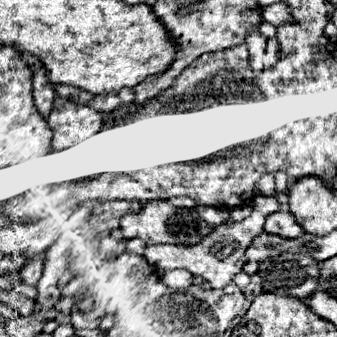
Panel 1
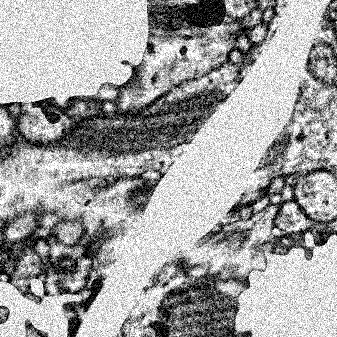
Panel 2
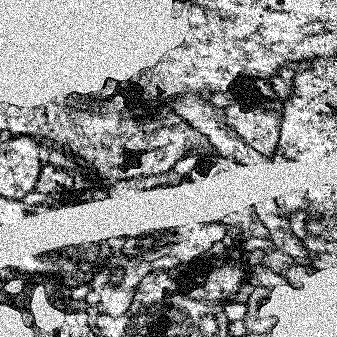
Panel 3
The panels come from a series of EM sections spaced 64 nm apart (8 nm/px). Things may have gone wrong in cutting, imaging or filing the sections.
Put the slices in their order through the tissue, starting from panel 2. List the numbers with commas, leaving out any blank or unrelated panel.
2, 1, 3

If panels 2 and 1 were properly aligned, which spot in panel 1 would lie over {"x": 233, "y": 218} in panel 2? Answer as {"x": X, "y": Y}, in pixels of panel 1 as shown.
{"x": 219, "y": 216}

